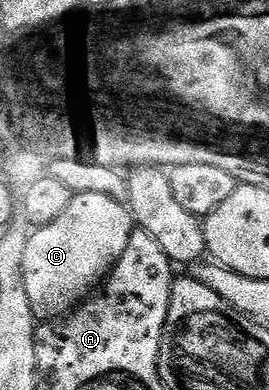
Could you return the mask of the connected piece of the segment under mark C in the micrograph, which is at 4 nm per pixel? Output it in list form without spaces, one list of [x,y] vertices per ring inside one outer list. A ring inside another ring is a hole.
[[[100,193],[75,194],[60,217],[37,228],[35,235],[26,239],[24,253],[24,289],[28,289],[28,301],[32,301],[35,316],[45,321],[73,311],[113,271],[115,263],[124,253],[124,245],[128,245],[131,230],[131,212],[119,200]]]

